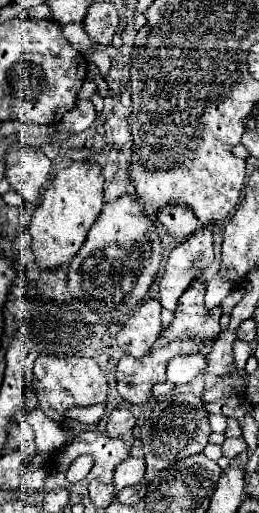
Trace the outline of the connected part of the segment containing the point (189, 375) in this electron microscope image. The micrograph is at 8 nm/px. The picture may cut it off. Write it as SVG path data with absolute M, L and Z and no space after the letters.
M185 355L185 357L175 357L169 361L167 367L167 381L171 383L189 383L197 375L205 373L207 369L207 359L205 355Z

